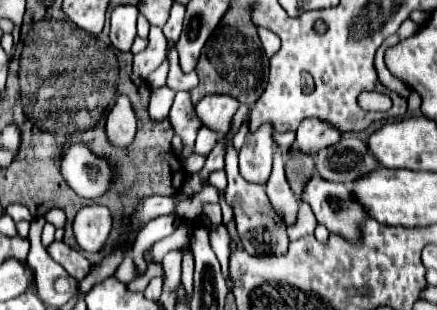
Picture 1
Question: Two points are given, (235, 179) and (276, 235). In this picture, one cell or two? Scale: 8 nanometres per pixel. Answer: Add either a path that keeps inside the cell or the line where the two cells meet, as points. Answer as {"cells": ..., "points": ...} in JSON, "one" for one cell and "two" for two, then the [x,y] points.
{"cells":"one","points":[[240,181],[260,208],[271,225]]}

